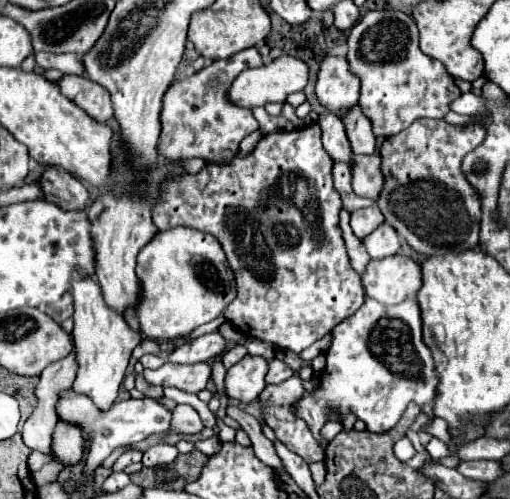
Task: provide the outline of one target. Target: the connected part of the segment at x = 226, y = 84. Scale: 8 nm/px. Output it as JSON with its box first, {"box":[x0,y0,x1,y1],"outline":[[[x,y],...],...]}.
{"box":[159,47,261,163],"outline":[[[255,47],[239,51],[233,57],[217,59],[209,67],[203,67],[201,71],[177,79],[167,89],[167,95],[163,97],[163,109],[161,109],[161,137],[159,137],[159,153],[167,157],[169,161],[179,159],[191,159],[201,157],[207,163],[229,163],[235,153],[237,145],[243,137],[259,129],[257,119],[253,117],[251,109],[243,109],[239,105],[229,103],[227,91],[235,77],[249,67],[259,67],[261,55]]]}

